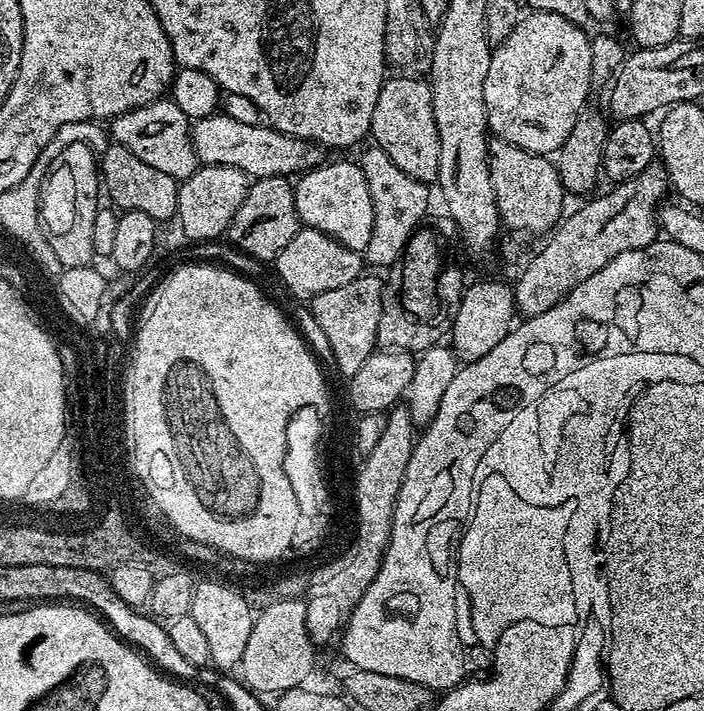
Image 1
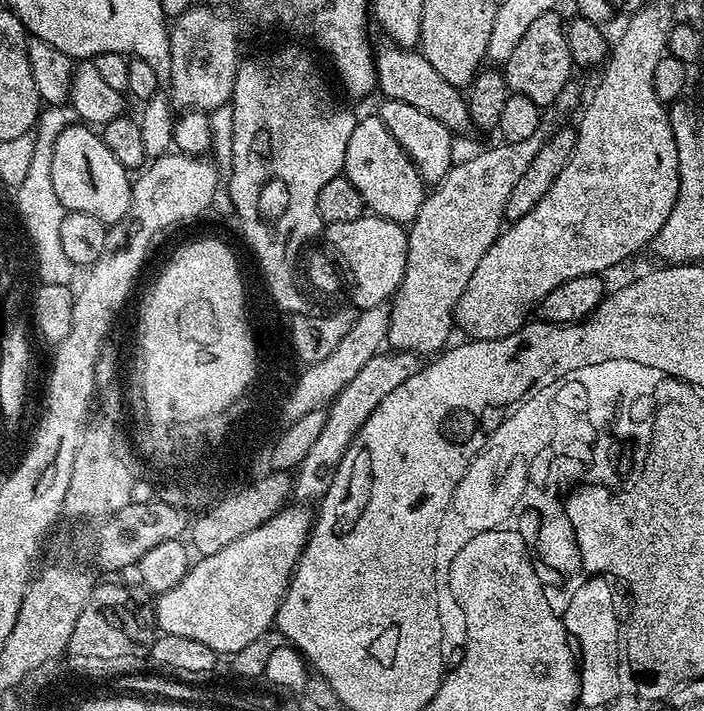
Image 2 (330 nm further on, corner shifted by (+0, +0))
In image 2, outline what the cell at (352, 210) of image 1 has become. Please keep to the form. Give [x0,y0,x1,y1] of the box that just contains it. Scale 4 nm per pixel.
[343,114,426,225]

